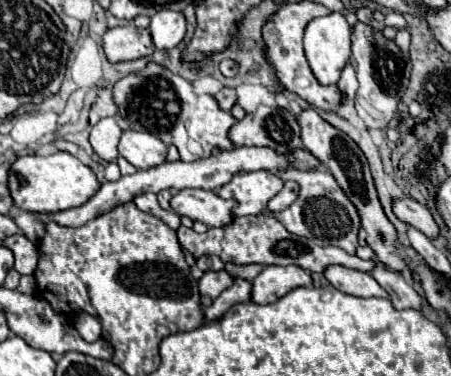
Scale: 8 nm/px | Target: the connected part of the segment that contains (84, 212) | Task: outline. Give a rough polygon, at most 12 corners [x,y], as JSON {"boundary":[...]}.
{"boundary":[[233,148],[103,182],[83,206],[51,214],[83,226],[145,192],[219,190],[239,170],[315,168],[305,148]]}

